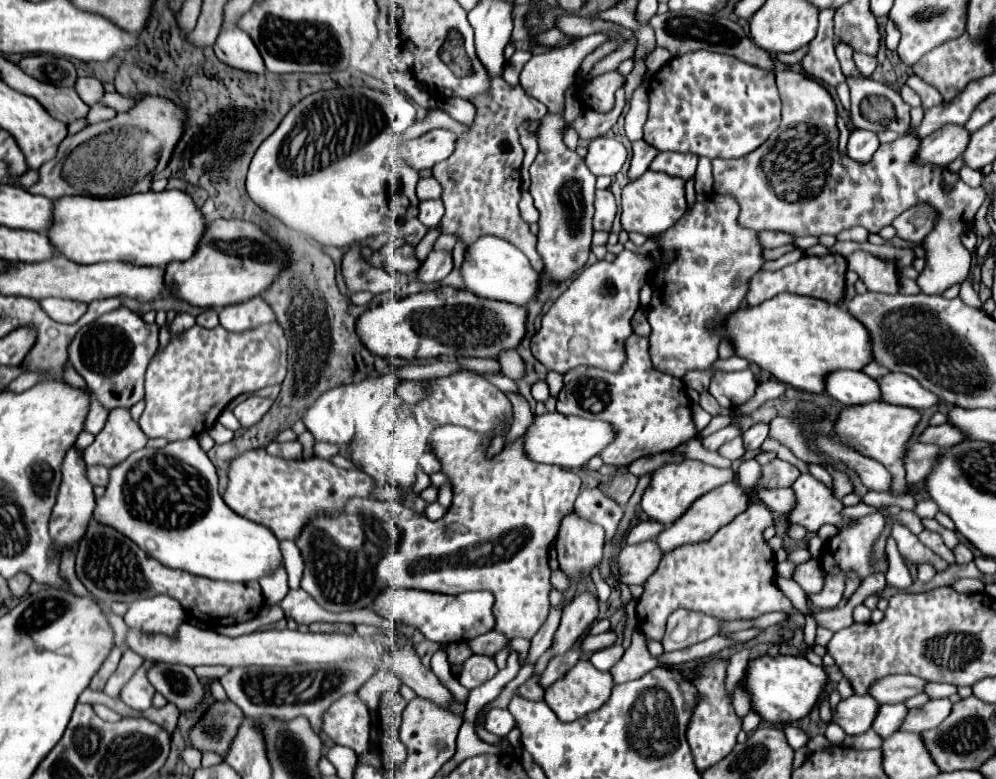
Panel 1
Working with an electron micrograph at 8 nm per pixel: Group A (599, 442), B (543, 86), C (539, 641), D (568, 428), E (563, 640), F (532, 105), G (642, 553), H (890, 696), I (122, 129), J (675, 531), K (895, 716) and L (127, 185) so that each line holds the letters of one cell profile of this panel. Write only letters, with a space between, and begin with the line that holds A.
A D
B
C
E
F
G
H
I L
J
K

